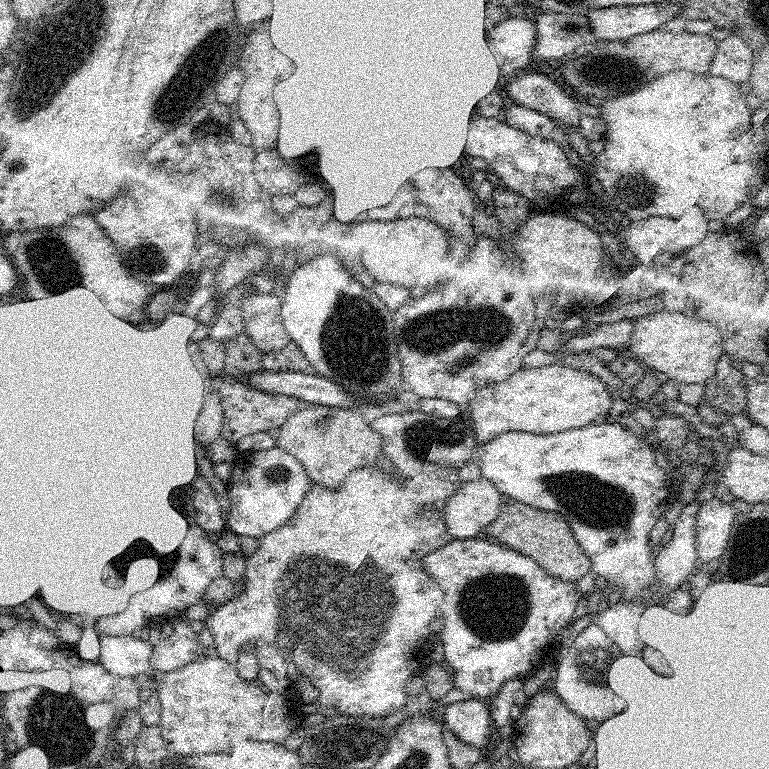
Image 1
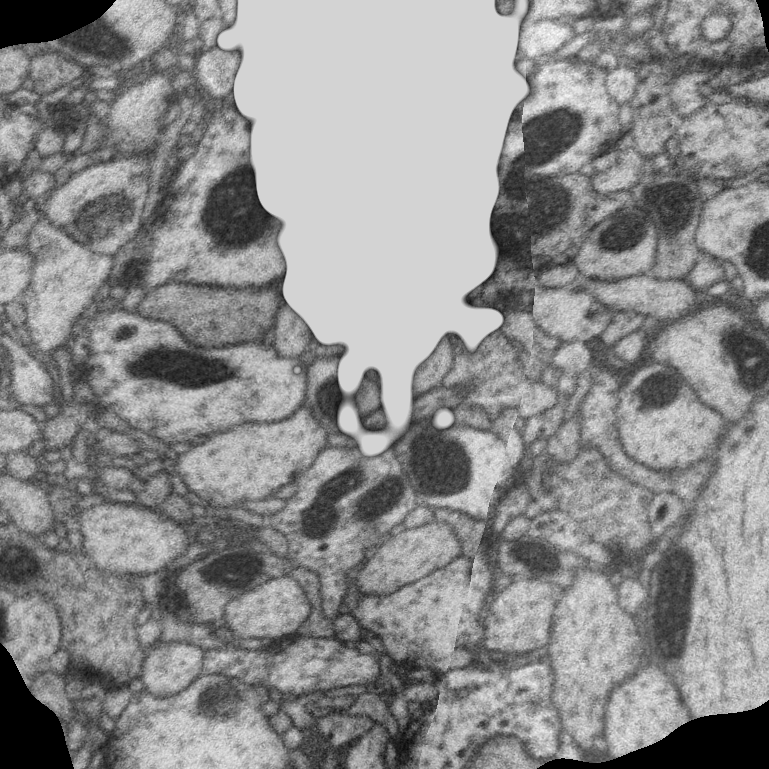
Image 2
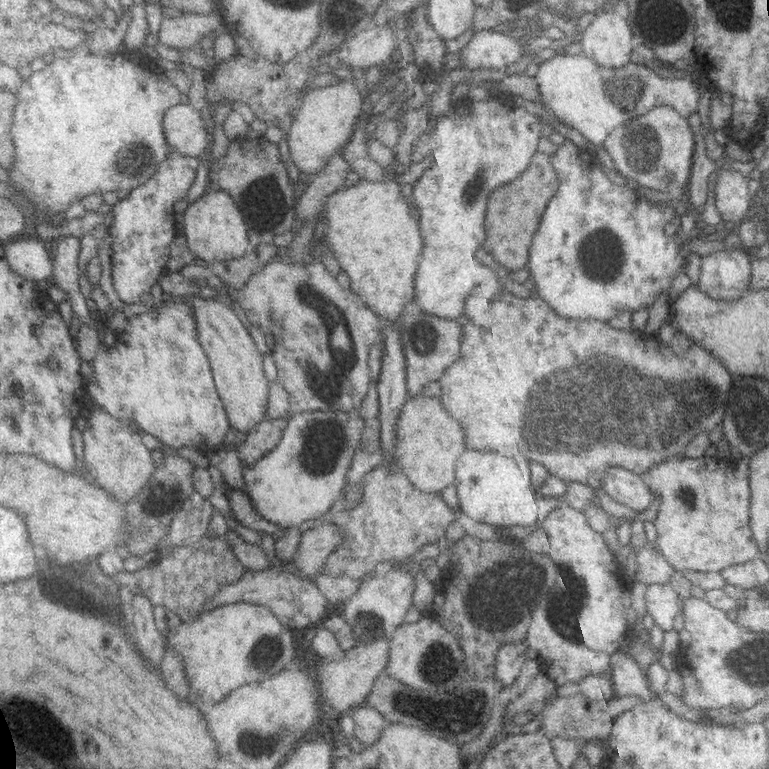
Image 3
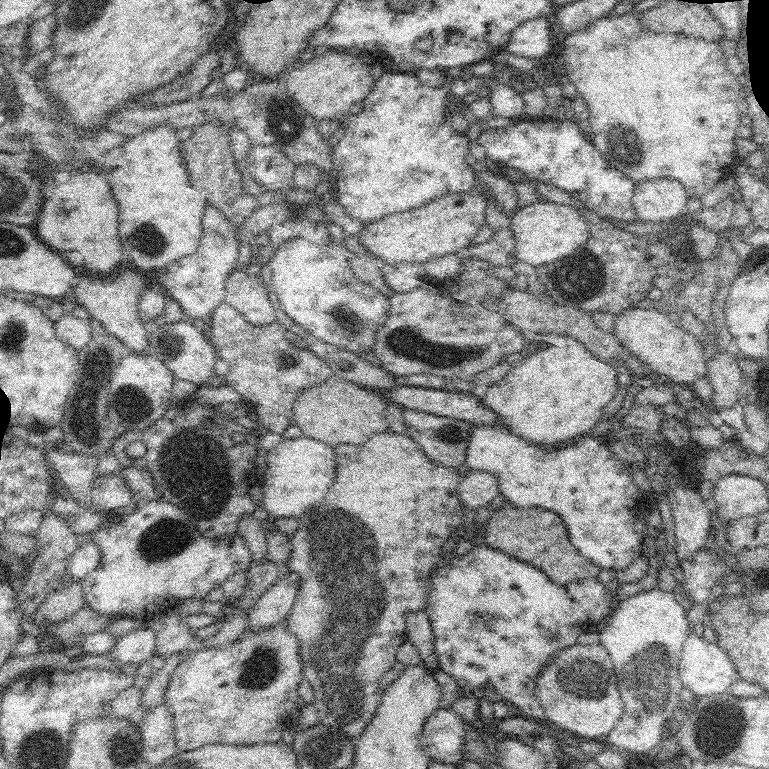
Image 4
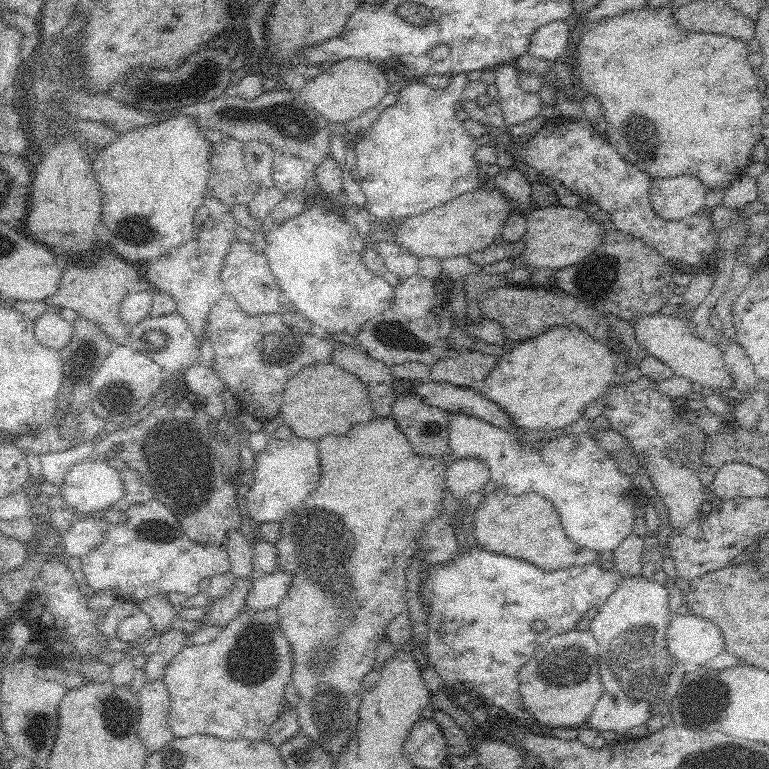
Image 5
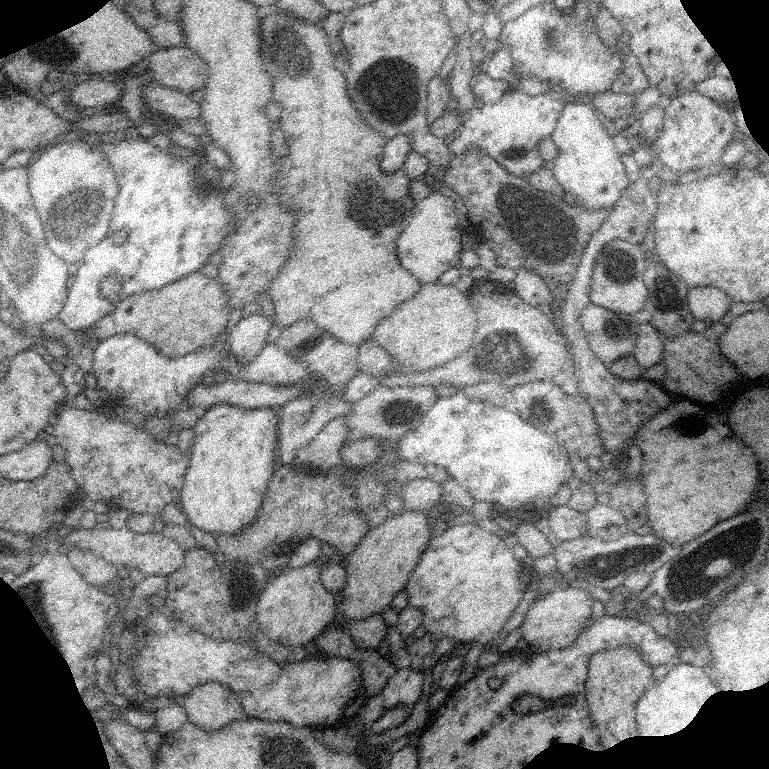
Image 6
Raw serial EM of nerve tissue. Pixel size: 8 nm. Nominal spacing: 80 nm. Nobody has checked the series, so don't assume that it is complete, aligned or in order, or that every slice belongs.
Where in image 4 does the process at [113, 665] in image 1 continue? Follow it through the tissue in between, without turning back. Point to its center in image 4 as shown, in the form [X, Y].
[137, 647]

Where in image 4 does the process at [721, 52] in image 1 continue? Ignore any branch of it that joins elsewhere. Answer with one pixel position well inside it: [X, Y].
[727, 10]

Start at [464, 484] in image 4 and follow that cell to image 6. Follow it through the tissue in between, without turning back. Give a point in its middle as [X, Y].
[248, 338]

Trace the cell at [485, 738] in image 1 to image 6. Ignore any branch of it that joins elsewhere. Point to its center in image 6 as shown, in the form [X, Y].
[174, 67]

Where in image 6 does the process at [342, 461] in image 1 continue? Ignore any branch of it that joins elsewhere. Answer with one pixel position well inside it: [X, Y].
[434, 326]

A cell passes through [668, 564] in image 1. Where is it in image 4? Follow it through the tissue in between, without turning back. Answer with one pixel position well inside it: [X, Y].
[644, 641]

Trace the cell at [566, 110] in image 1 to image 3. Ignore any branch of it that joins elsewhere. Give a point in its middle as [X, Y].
[65, 275]

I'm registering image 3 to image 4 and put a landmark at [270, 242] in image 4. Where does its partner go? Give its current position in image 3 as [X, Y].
[252, 530]

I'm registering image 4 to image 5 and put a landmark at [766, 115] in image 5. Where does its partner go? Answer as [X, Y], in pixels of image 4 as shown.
[744, 115]

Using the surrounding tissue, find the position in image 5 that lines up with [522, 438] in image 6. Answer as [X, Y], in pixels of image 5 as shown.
[292, 267]

